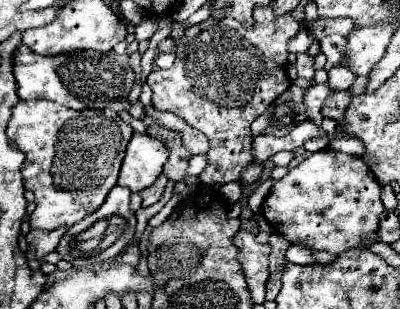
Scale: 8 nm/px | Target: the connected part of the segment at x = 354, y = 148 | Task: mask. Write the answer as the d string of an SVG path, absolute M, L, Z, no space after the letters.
M334 137L328 143L328 149L348 153L348 155L354 155L354 157L360 157L364 153L364 145L356 137Z

